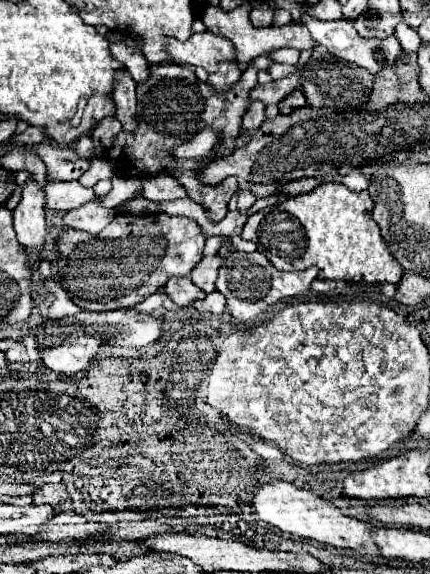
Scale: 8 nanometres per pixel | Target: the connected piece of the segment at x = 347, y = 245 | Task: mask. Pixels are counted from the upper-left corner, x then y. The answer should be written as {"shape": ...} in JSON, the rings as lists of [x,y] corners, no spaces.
{"shape":[[[320,183],[310,193],[284,199],[250,215],[242,239],[254,241],[258,251],[280,271],[300,271],[308,265],[320,269],[318,279],[356,283],[398,283],[402,267],[388,251],[380,229],[372,219],[368,191],[352,191],[342,183]]]}

